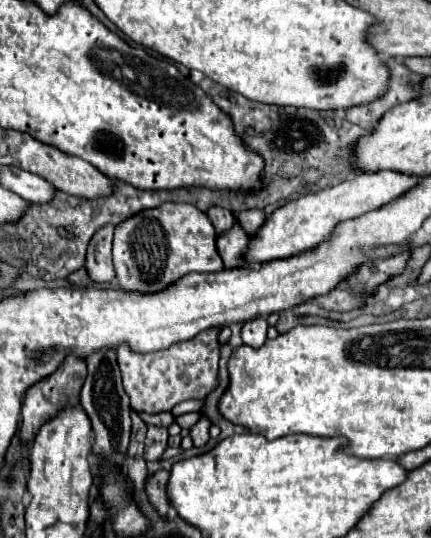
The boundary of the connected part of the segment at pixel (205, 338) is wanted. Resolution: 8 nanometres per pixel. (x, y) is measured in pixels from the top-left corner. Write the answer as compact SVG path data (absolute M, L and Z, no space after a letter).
M218 328L200 332L188 342L176 342L166 350L136 354L128 346L118 348L118 366L122 372L124 390L130 396L130 406L136 412L158 414L170 412L184 400L204 400L216 388L218 376Z

